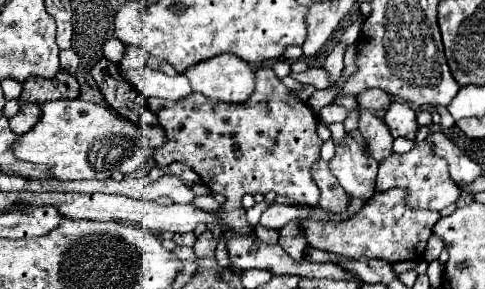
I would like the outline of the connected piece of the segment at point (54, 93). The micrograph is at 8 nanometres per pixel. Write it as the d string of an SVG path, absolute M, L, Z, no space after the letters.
M59 70L55 78L27 78L23 82L21 102L49 102L49 100L61 100L61 98L77 98L79 96L79 84L69 74L69 70Z

